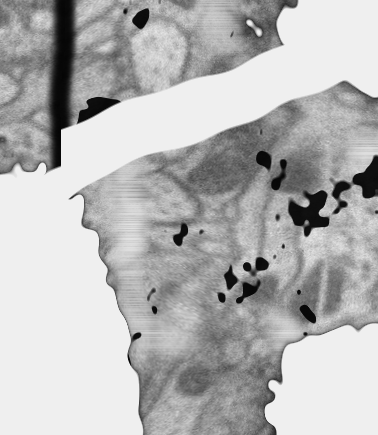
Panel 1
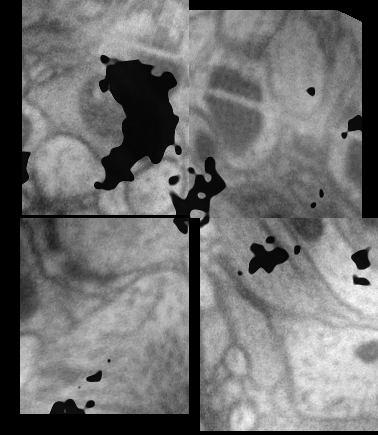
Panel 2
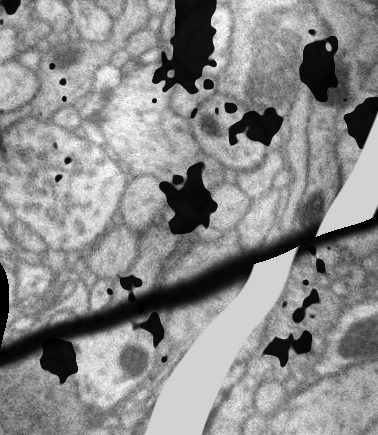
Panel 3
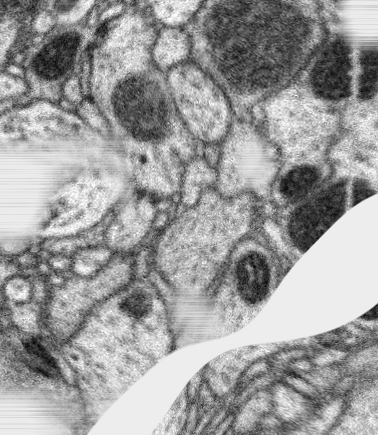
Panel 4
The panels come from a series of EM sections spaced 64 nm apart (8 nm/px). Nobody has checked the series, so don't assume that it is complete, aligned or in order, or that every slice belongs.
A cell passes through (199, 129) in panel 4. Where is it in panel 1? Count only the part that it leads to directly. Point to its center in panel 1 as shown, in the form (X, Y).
(152, 198)

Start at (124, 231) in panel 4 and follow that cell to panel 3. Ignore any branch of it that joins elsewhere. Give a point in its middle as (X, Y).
(141, 205)

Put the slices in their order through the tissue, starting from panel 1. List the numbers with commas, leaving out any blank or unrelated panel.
1, 3, 2, 4

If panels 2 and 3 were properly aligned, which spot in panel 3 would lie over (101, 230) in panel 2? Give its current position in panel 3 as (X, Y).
(141, 104)

